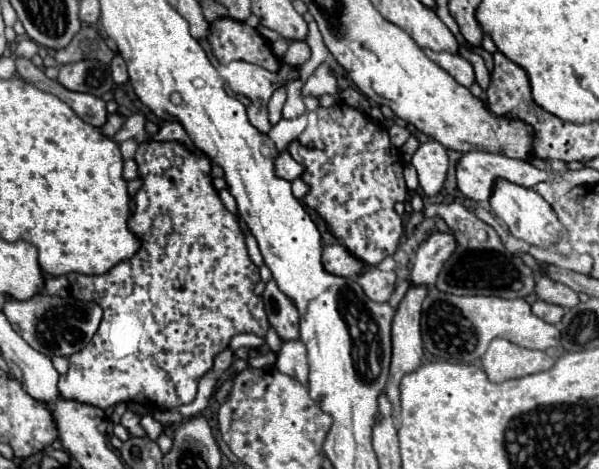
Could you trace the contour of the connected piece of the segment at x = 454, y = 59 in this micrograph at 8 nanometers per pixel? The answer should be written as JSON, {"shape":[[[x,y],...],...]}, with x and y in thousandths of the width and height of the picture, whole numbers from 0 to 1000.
{"shape":[[[710,104],[713,122],[723,126],[730,139],[736,139],[763,177],[773,186],[786,186],[793,177],[793,151],[783,130],[776,130],[770,117],[760,113],[726,113],[720,104]]]}

